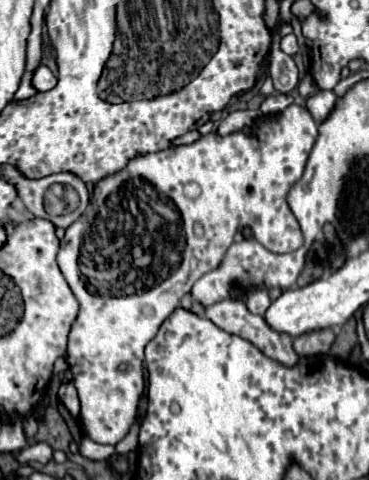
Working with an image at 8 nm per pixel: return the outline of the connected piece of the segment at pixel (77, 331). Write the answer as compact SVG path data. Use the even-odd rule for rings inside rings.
M290 105L286 107L282 113L274 115L274 117L262 117L254 127L252 127L252 133L246 135L244 131L236 131L236 133L230 133L226 137L218 137L216 133L208 133L204 137L200 137L198 141L190 143L190 145L178 145L178 147L170 147L170 149L164 149L164 151L158 151L158 153L148 153L148 155L140 155L136 159L132 159L122 171L114 173L114 175L108 175L104 177L102 181L96 183L94 191L92 191L92 197L90 197L90 207L86 207L86 211L82 213L82 217L78 221L74 221L68 229L66 229L66 235L64 239L60 241L60 251L58 251L58 267L62 271L62 275L66 277L74 297L78 299L80 303L80 311L78 311L78 317L70 329L70 335L68 335L68 353L66 353L66 363L72 371L72 383L74 387L78 389L78 397L80 397L80 403L82 403L82 409L80 409L80 421L82 421L82 427L84 427L84 433L88 439L96 441L96 443L108 443L108 445L116 445L120 443L130 425L134 423L136 419L136 413L138 413L138 403L140 403L140 395L144 391L144 371L142 371L142 361L144 361L144 347L148 341L154 339L154 335L158 333L158 327L164 323L164 319L178 307L180 299L190 291L190 287L194 285L194 281L198 277L202 277L204 273L216 269L220 263L222 263L222 257L226 253L226 249L232 245L232 239L234 239L234 233L238 229L244 229L244 227L252 227L254 231L254 237L266 247L270 249L272 253L290 253L290 251L296 251L302 247L304 239L302 239L302 231L300 231L300 225L296 221L296 217L292 215L290 207L288 207L288 201L286 201L286 195L288 191L292 189L292 185L302 177L302 171L304 171L304 165L306 165L306 159L312 151L312 145L318 137L318 123L314 121L314 117L310 115L310 111L306 107L300 107L300 105ZM194 221L202 223L204 227L204 235L202 237L196 237L192 233L192 225ZM190 257L196 257L198 259L198 267L196 271L192 273L192 279L190 279Z

